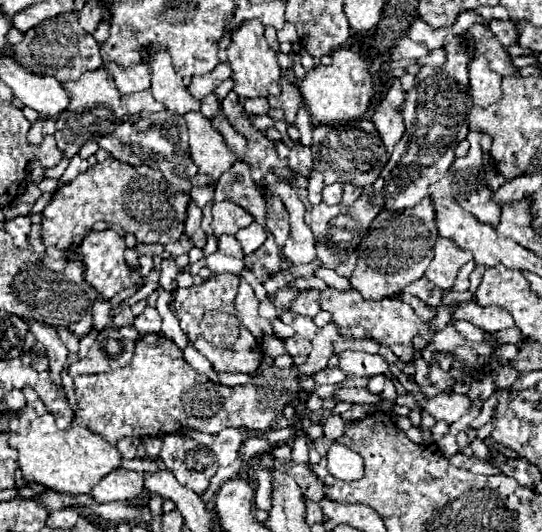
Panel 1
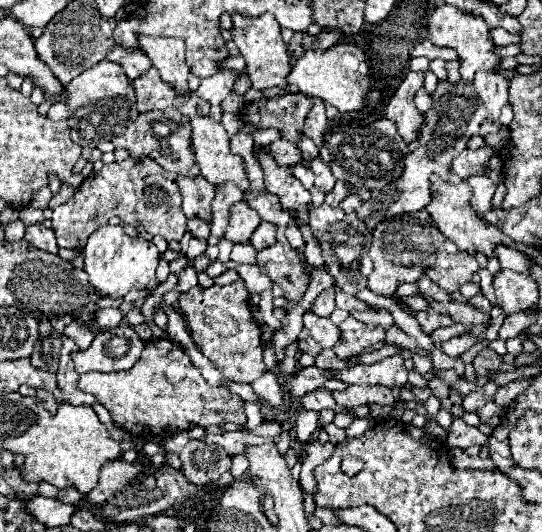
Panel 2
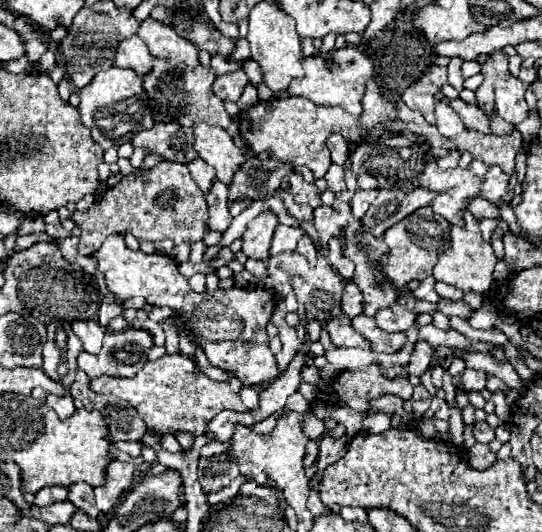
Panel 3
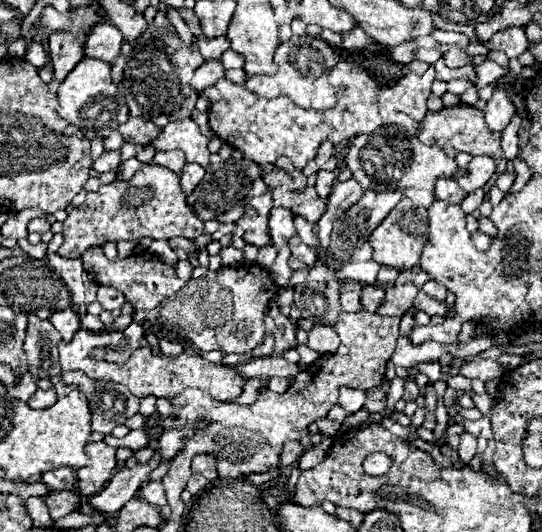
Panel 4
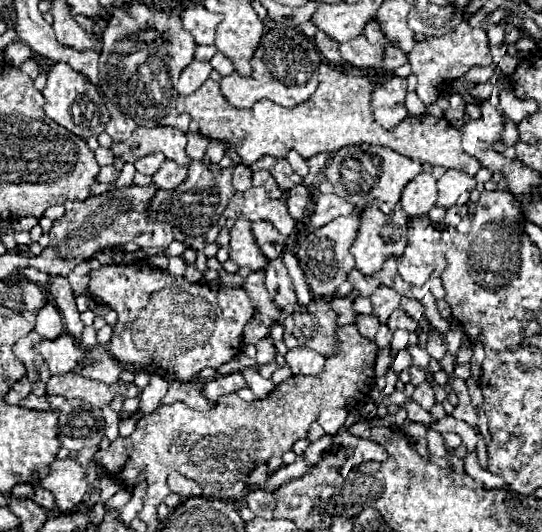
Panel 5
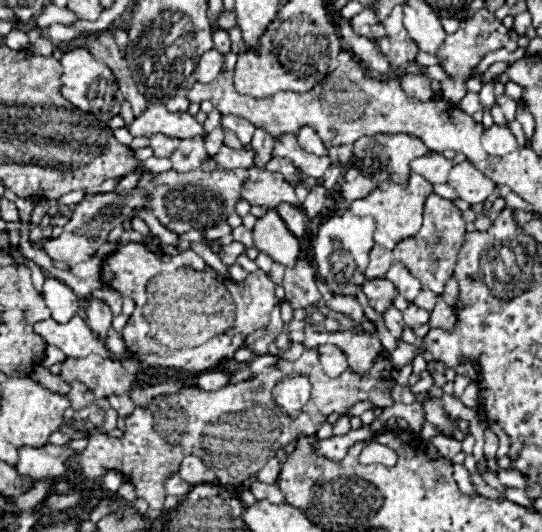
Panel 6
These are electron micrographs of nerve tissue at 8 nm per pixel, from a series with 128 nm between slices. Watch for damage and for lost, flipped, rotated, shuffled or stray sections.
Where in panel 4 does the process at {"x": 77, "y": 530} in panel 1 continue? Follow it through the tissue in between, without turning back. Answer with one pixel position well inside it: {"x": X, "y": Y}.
{"x": 61, "y": 503}

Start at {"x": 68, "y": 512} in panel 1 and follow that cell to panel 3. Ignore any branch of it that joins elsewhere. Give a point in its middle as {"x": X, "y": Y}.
{"x": 60, "y": 513}

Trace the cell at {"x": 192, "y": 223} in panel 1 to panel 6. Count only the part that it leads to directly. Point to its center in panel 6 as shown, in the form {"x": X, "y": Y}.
{"x": 164, "y": 146}

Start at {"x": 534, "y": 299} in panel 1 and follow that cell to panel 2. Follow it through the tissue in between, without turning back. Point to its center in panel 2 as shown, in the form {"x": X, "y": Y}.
{"x": 516, "y": 292}

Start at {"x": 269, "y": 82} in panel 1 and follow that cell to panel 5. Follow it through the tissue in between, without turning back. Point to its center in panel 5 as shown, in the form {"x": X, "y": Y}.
{"x": 237, "y": 37}

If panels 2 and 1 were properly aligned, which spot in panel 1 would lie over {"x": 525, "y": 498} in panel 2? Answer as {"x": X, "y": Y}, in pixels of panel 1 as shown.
{"x": 516, "y": 495}

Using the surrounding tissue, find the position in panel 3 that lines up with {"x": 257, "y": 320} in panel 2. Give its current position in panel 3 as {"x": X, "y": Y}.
{"x": 271, "y": 328}

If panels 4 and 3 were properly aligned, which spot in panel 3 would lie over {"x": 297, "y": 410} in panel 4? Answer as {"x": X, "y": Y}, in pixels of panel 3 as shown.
{"x": 310, "y": 413}

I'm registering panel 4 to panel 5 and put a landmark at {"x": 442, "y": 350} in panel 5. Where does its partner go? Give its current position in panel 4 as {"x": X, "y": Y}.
{"x": 458, "y": 353}

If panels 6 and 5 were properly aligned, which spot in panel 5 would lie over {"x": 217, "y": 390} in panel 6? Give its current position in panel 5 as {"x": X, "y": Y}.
{"x": 202, "y": 402}

